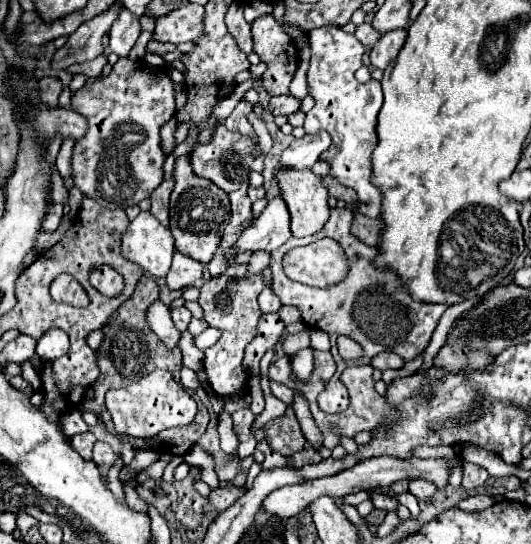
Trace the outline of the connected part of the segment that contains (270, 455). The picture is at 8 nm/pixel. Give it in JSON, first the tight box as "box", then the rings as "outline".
{"box":[257,441,285,469],"outline":[[[261,441],[261,443],[257,443],[257,449],[265,455],[265,459],[263,459],[263,469],[275,469],[275,467],[283,467],[283,463],[285,463],[285,457],[283,455],[279,455],[279,453],[275,453],[275,451],[271,451],[269,447],[267,447],[267,443],[265,441]]]}

